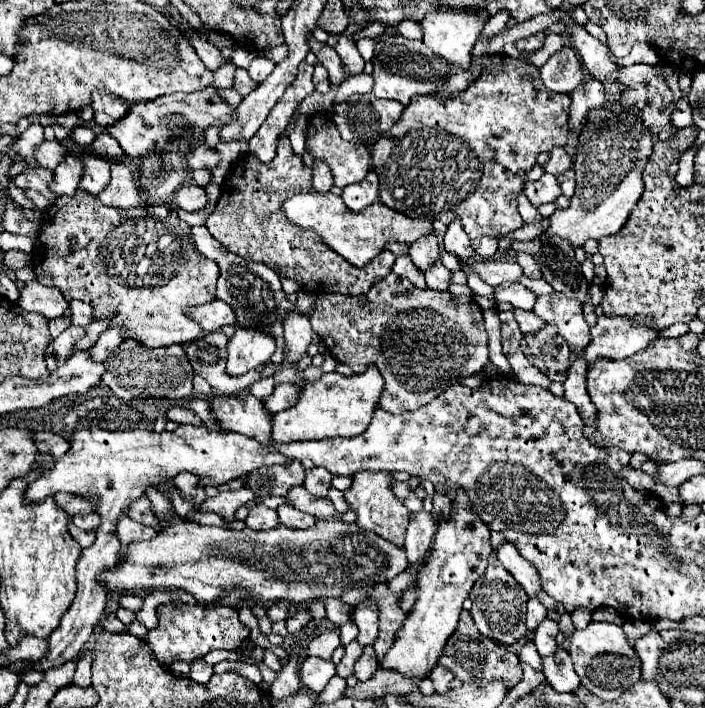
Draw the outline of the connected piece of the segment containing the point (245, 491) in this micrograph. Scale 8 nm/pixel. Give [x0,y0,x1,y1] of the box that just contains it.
[199,486,255,522]

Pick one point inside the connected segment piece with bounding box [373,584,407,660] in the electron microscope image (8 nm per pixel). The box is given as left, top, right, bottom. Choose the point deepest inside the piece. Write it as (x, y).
(391, 617)

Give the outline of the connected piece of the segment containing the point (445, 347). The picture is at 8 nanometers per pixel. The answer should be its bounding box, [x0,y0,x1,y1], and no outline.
[311,274,489,414]

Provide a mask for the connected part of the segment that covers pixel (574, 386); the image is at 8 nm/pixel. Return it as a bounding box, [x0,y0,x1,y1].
[563,356,595,440]

